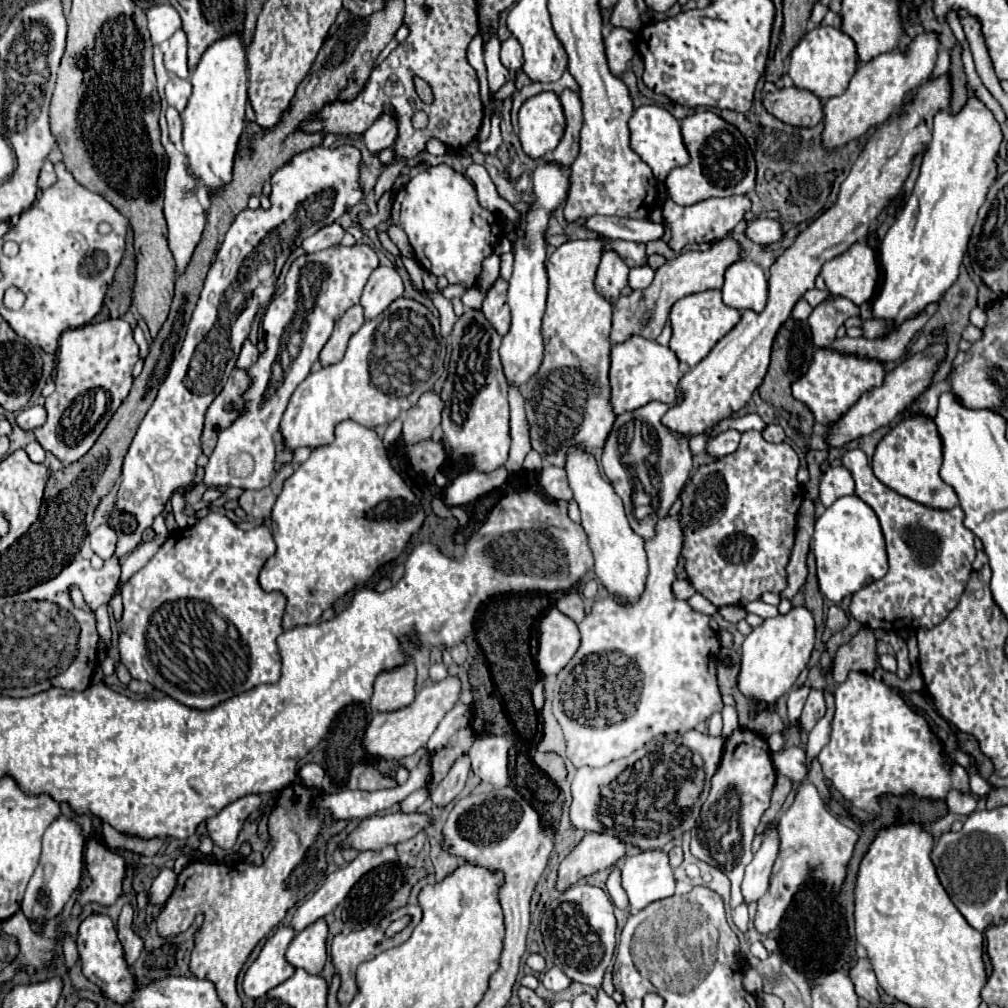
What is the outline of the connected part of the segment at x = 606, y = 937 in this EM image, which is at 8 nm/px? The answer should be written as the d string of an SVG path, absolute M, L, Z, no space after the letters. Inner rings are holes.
M583 881L571 885L563 891L543 913L541 933L547 955L553 963L571 979L583 985L601 987L607 965L611 963L615 951L615 931L617 921L613 915L613 903L607 893L599 887L587 885Z

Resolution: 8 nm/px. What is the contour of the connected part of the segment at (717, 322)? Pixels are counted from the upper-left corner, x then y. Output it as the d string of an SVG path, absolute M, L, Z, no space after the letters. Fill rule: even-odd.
M701 291L695 295L687 295L679 299L669 313L669 323L673 327L673 335L669 341L669 349L677 355L677 359L689 367L695 367L713 345L725 337L741 319L741 313L721 301L721 291Z

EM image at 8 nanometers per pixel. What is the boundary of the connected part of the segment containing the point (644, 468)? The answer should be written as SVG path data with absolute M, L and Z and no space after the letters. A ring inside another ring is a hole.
M651 401L635 411L619 415L615 419L615 427L613 427L611 435L607 437L603 457L601 457L601 465L603 465L605 475L609 477L617 495L625 503L625 511L627 511L627 519L629 519L631 529L643 539L651 539L655 535L655 523L657 523L659 515L665 517L669 513L671 505L679 497L679 493L689 477L689 471L691 471L689 439L683 439L681 435L667 431L667 427L663 427L663 423L661 423L661 417L665 415L665 411L669 407L671 405ZM641 433L647 439L645 445L637 443L637 435L641 435ZM633 435L635 435L635 441L633 441ZM639 489L643 489L643 495L647 495L647 499L661 499L661 507L655 503L653 513L641 521L635 517L635 505L633 505L633 499L635 499Z

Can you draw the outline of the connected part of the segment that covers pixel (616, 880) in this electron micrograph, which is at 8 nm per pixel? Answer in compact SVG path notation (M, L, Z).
M617 865L611 869L611 873L609 873L609 877L607 877L607 891L609 891L613 903L615 903L619 909L629 909L627 895L625 895L625 891L623 891L623 887L621 887L621 871L619 871Z

